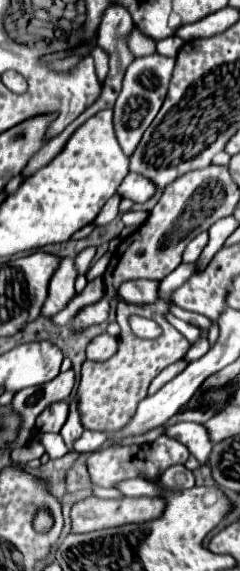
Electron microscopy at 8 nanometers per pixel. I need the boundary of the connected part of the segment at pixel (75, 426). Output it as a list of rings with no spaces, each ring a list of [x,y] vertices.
[[[72,400],[70,402],[70,416],[68,416],[66,424],[60,430],[60,434],[62,434],[62,438],[64,438],[70,452],[74,450],[74,442],[78,440],[78,436],[82,436],[82,432],[84,432],[84,428],[80,424],[80,416],[78,416],[78,410],[74,408],[74,400]]]

